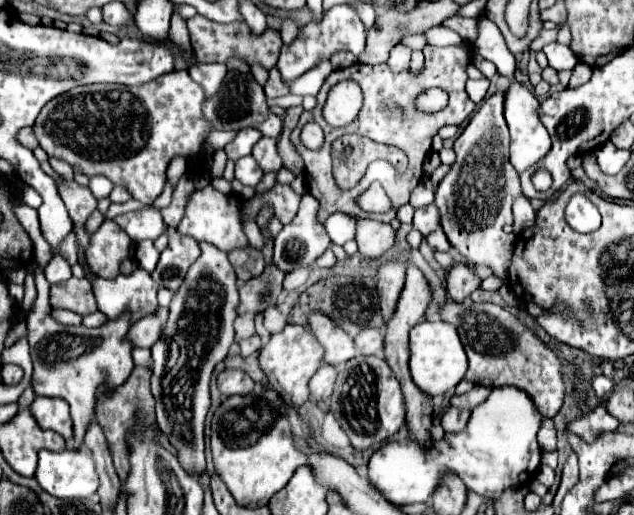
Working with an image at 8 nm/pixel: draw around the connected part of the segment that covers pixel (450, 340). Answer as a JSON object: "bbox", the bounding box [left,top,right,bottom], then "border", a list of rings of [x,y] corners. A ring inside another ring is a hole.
{"bbox":[409,321,467,397],"border":[[[423,321],[423,323],[415,325],[411,329],[409,349],[411,349],[409,367],[411,367],[413,381],[423,393],[427,393],[431,397],[443,395],[445,391],[453,389],[463,379],[463,375],[467,371],[467,355],[459,341],[457,329],[451,323]]]}

